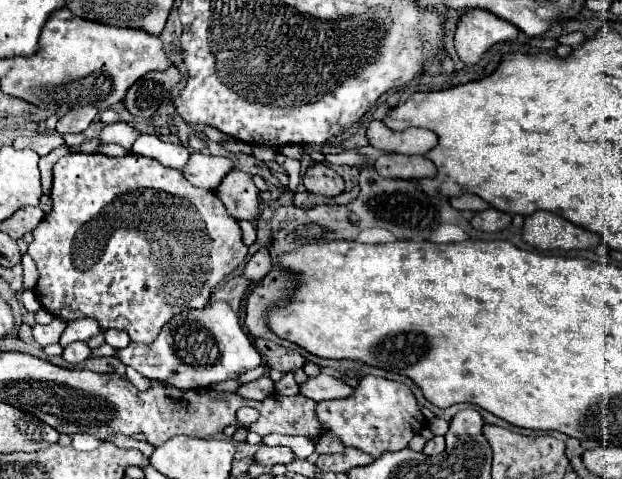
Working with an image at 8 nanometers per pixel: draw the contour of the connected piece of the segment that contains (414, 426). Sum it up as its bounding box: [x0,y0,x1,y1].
[317,376,425,458]

